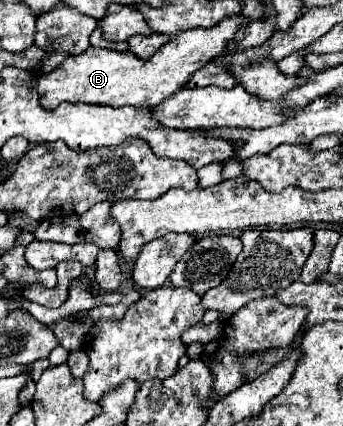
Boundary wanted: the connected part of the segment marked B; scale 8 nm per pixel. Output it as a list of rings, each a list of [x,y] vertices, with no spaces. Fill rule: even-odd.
[[[244,16],[224,18],[220,24],[212,28],[194,28],[186,30],[168,44],[164,44],[150,60],[140,60],[132,52],[116,52],[108,48],[90,46],[84,54],[76,54],[66,58],[60,66],[56,66],[48,74],[38,76],[38,94],[40,106],[46,110],[54,110],[62,102],[72,104],[100,104],[100,106],[138,106],[138,108],[154,108],[170,94],[184,88],[190,76],[200,70],[208,60],[222,56],[226,50],[226,42],[234,38],[238,28],[248,22]]]

